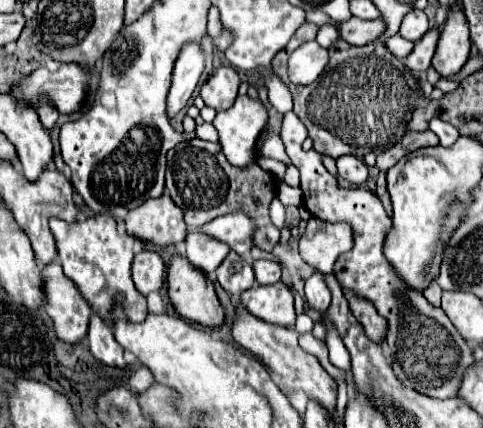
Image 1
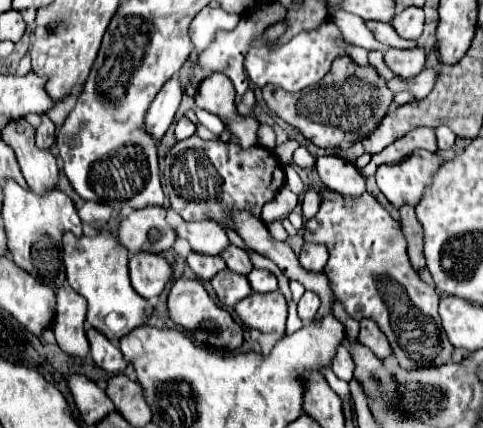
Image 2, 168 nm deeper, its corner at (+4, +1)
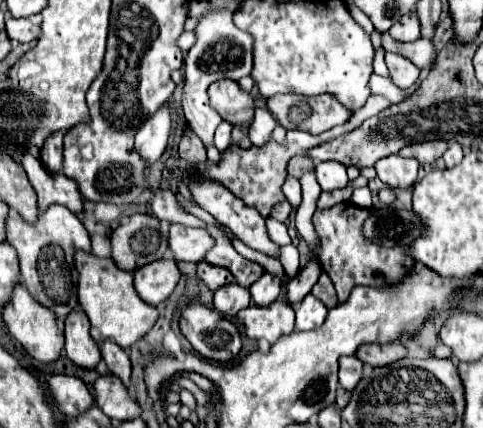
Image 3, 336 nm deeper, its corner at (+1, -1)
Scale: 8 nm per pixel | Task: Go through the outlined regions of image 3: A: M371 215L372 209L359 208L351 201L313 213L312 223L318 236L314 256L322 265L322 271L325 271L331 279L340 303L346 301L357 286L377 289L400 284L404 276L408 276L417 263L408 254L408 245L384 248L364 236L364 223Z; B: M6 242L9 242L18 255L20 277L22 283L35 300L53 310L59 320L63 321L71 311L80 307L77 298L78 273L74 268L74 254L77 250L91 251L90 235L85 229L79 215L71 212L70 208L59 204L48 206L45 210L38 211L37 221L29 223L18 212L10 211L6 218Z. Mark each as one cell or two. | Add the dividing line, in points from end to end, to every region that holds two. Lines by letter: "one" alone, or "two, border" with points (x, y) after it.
A: one
B: one

